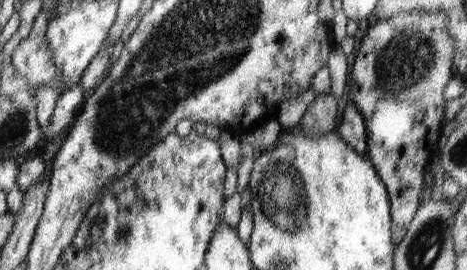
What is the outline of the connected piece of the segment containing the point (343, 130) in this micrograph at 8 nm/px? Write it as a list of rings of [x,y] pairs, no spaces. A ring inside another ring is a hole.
[[[352,100],[346,103],[346,107],[342,111],[342,121],[338,125],[337,132],[354,150],[358,151],[358,154],[361,156],[367,155],[366,122]]]

